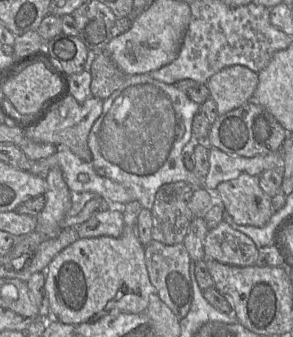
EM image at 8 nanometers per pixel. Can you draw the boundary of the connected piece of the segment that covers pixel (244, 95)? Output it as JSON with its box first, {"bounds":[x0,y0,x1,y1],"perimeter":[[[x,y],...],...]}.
{"bounds":[206,65,258,116],"perimeter":[[[232,65],[211,76],[206,85],[221,116],[249,102],[258,85],[258,73],[243,65]]]}

